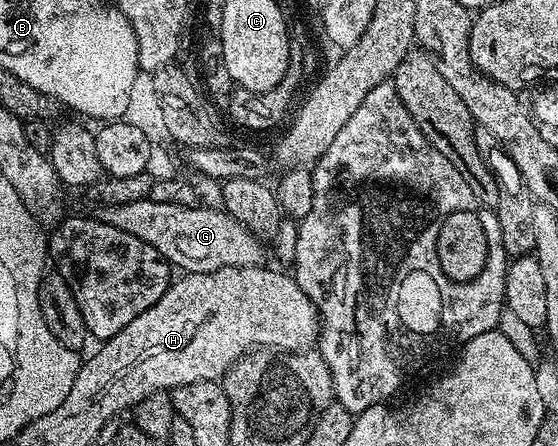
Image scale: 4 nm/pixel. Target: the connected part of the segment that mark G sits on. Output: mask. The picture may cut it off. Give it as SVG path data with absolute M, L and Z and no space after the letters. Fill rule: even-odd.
M149 196L134 200L134 204L101 205L99 209L101 222L138 236L150 248L158 248L160 255L184 274L209 274L227 266L258 266L265 261L261 239L220 208L158 204Z

